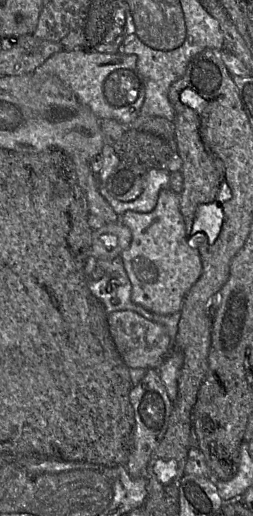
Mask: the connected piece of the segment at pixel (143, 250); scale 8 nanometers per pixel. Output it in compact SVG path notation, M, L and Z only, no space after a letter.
M170 188L163 189L158 196L155 208L148 213L126 211L119 221L126 225L132 234L131 243L120 257L132 285L131 300L148 311L160 315L180 313L185 295L202 273L201 257L187 239L183 216L180 211L179 194Z

